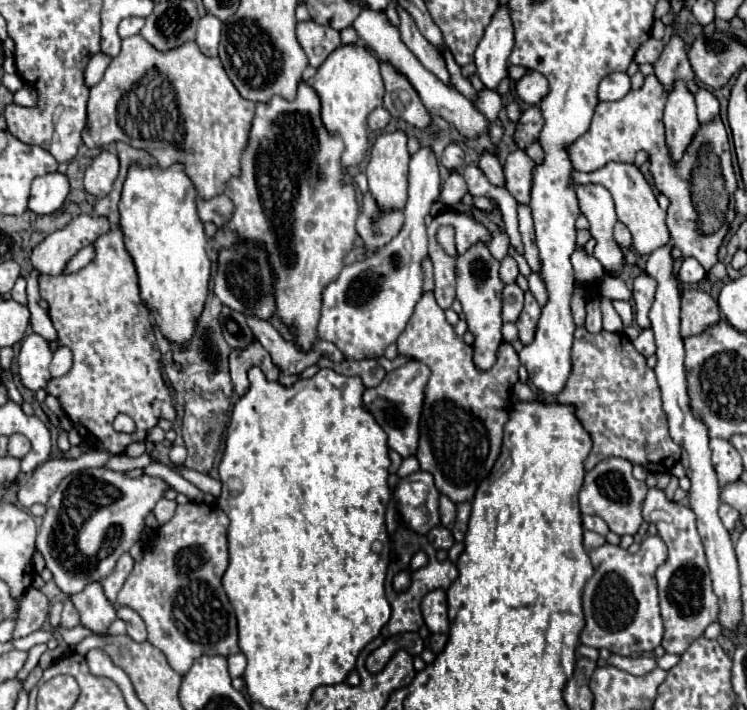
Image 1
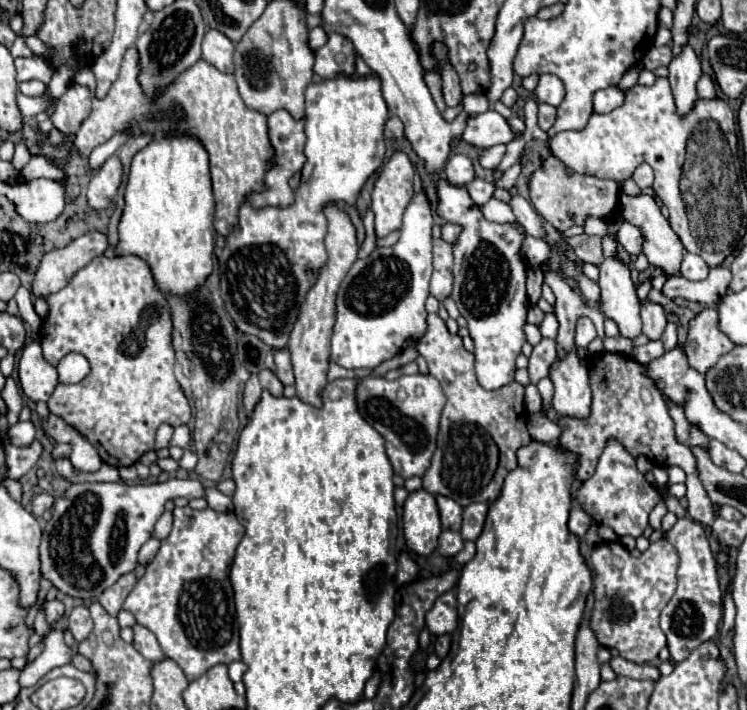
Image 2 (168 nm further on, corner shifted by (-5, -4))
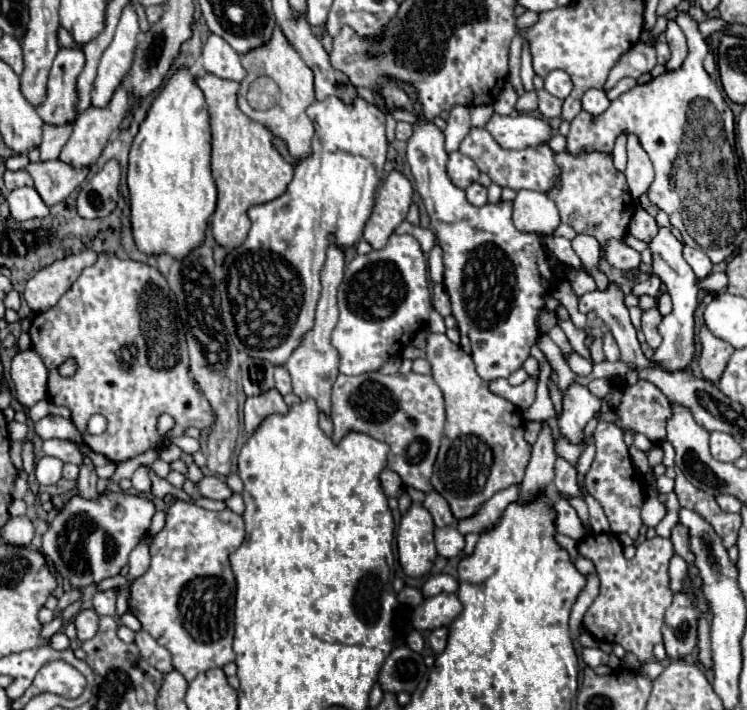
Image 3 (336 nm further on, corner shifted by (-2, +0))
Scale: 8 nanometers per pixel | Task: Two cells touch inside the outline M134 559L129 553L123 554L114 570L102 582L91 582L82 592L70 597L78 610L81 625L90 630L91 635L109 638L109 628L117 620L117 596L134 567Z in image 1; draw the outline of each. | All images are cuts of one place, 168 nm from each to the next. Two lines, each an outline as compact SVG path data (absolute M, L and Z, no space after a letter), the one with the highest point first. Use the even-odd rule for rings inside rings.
M129 553L123 554L122 557L118 559L114 570L112 570L108 577L102 580L102 588L104 589L104 594L110 604L117 606L118 592L120 592L128 575L132 572L134 564L134 559Z
M91 582L82 592L70 597L78 610L81 625L90 630L91 635L99 638L109 638L109 628L117 620L117 606L107 601L101 582Z

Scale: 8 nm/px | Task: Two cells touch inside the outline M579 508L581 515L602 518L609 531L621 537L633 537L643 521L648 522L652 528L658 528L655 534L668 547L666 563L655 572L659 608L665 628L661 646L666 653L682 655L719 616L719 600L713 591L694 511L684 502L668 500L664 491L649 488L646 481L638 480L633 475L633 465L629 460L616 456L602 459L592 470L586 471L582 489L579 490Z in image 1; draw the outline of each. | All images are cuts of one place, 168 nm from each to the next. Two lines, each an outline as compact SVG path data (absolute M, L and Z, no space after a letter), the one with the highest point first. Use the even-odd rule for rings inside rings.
M616 456L602 459L584 475L582 489L579 490L581 515L599 516L606 522L609 531L621 537L633 537L643 522L643 502L648 490L646 481L633 475L633 465L629 460Z
M649 488L643 502L643 521L648 522L652 528L658 528L655 534L668 547L666 563L655 572L659 608L665 628L661 646L666 653L682 655L719 616L719 600L713 591L705 548L697 530L697 518L688 504L670 501L664 491Z

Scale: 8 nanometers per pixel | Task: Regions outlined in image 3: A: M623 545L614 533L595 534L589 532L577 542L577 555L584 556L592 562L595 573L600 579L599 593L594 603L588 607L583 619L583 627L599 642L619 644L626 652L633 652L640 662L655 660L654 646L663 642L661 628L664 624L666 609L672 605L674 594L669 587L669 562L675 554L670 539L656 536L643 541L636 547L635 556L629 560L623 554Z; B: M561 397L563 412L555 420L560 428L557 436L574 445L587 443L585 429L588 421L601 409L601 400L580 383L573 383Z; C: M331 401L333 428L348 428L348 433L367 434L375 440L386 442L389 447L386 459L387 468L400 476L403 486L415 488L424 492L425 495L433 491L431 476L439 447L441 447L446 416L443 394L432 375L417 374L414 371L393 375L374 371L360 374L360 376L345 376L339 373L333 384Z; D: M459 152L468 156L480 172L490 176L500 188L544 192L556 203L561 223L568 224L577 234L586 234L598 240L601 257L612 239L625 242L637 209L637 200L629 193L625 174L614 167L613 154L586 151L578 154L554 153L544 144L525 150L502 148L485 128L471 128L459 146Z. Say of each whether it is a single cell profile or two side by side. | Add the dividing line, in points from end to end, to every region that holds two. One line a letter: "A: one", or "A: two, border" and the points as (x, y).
A: one
B: one
C: one
D: two, border (556, 154), (554, 160), (560, 169), (559, 183), (547, 193)

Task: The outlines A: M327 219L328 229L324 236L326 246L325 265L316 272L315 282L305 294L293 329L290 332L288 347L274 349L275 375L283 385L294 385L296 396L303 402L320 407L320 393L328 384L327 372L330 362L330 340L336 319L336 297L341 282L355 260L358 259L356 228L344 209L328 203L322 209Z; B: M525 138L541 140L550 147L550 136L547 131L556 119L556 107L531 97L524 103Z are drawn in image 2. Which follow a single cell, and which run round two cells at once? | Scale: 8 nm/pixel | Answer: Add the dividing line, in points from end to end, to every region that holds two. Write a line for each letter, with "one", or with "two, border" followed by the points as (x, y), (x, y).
A: two, border (288, 347), (292, 366), (294, 384)
B: two, border (538, 102), (537, 124), (546, 132)

